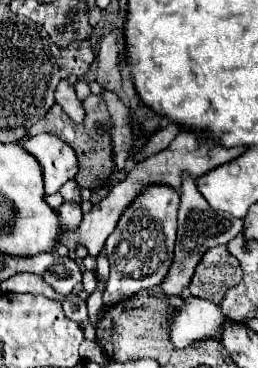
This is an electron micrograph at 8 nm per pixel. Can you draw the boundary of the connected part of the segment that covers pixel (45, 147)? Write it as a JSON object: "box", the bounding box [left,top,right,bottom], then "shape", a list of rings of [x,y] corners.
{"box":[20,134,78,194],"shape":[[[52,134],[30,136],[20,142],[20,146],[32,154],[42,166],[44,190],[46,194],[58,192],[68,180],[78,174],[78,160],[74,150]]]}

